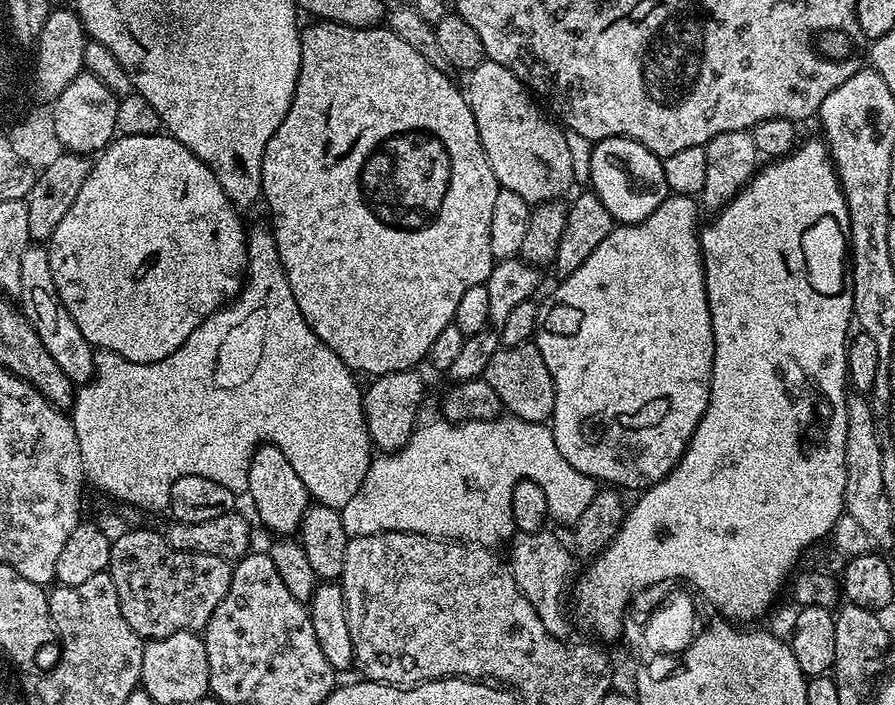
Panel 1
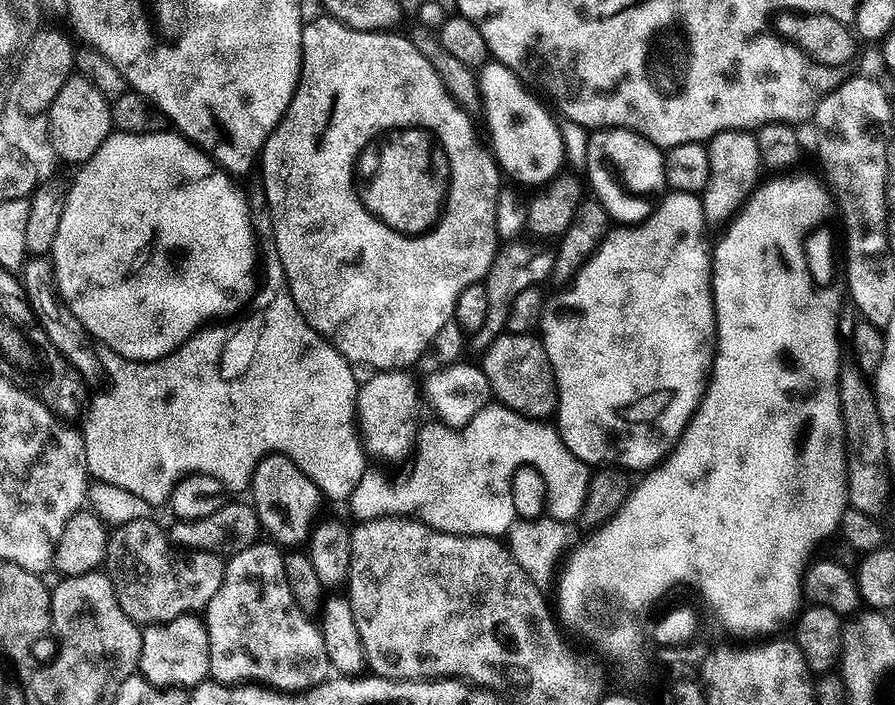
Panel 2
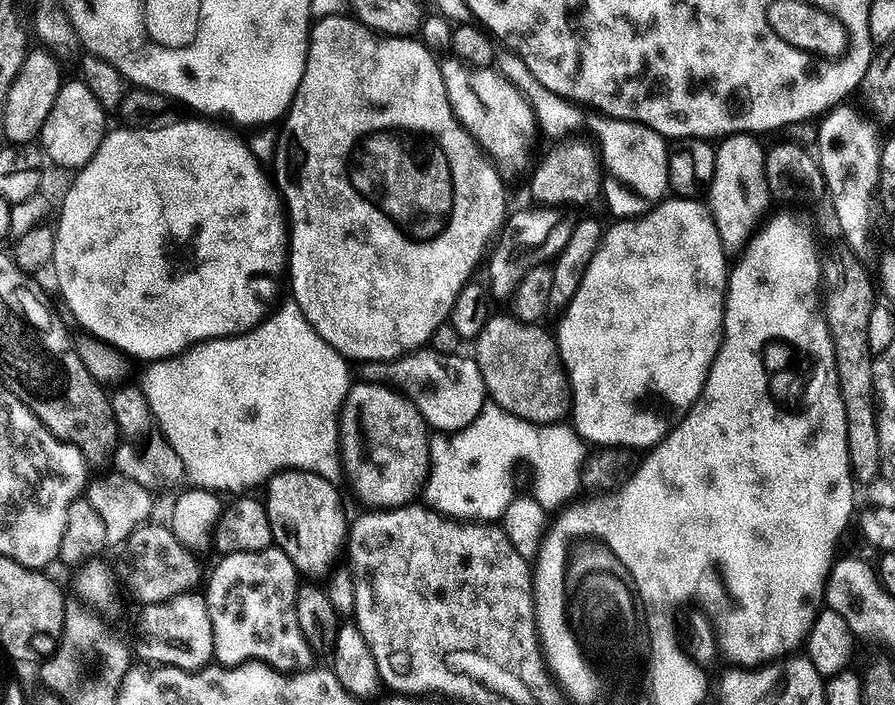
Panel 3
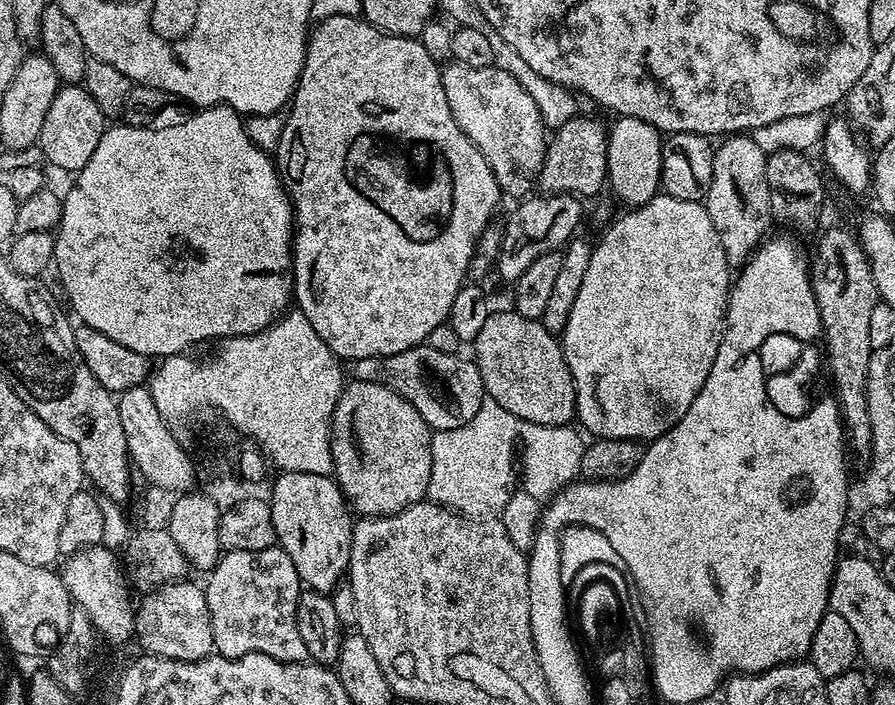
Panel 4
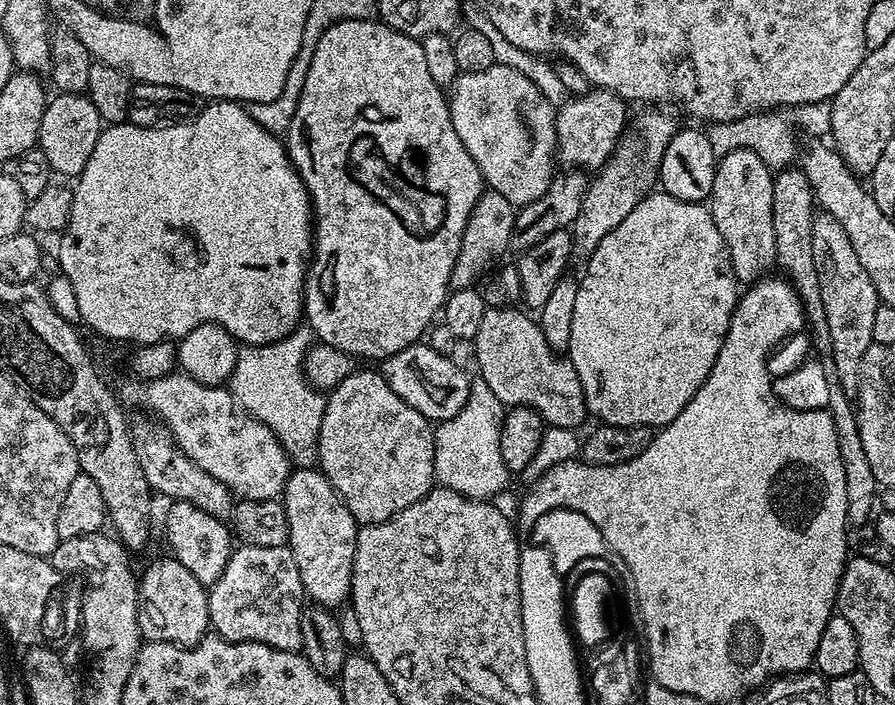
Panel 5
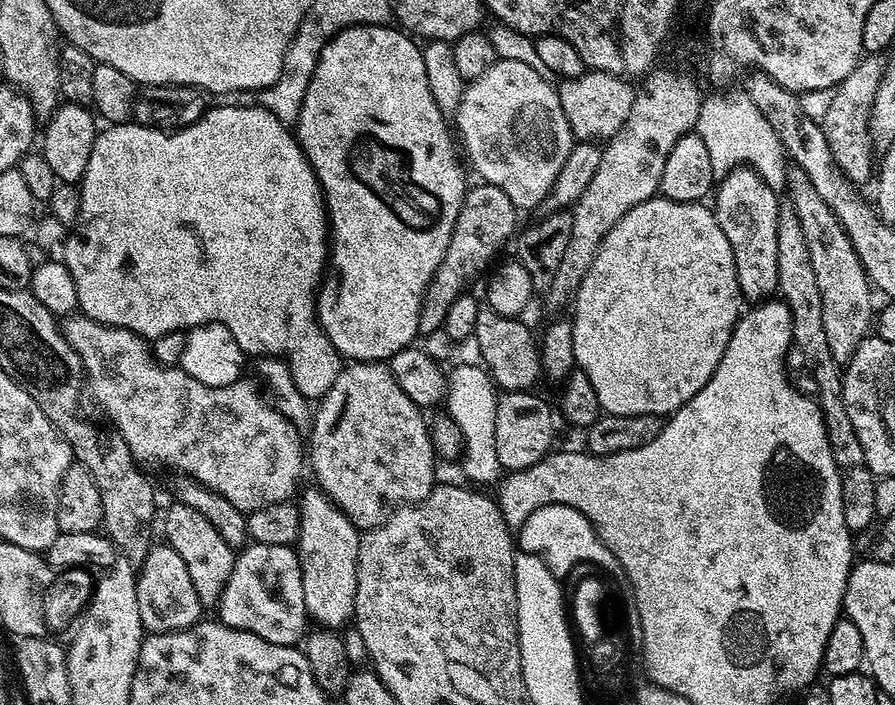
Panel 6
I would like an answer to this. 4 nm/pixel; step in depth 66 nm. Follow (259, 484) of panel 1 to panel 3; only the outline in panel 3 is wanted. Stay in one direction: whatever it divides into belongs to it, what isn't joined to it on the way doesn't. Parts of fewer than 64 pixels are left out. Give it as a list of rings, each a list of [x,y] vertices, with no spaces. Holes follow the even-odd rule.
[[[281,470],[268,479],[263,489],[262,499],[270,518],[273,545],[284,551],[301,577],[325,577],[336,562],[336,554],[345,547],[350,520],[344,517],[336,487],[333,481],[313,472]]]

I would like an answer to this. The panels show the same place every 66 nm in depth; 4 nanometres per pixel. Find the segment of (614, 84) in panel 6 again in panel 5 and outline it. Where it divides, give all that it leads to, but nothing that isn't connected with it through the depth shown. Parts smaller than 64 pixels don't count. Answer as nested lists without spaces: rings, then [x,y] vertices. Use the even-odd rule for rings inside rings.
[[[593,87],[592,92],[584,92],[581,96],[568,98],[555,109],[556,113],[556,151],[561,165],[572,170],[598,170],[612,157],[616,145],[625,135],[624,123],[628,120],[629,105],[620,96],[607,92],[605,88]]]

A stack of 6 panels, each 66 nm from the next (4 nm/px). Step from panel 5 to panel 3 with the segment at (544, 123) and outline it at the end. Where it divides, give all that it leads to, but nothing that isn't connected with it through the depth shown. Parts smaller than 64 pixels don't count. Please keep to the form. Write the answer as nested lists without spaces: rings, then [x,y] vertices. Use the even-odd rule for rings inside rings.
[[[451,54],[445,56],[440,60],[440,73],[442,82],[446,82],[446,98],[458,122],[501,169],[522,167],[528,138],[537,127],[527,98],[495,67],[472,68]]]

